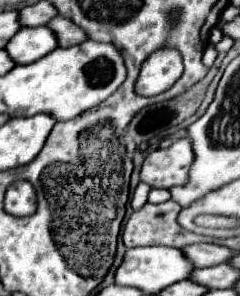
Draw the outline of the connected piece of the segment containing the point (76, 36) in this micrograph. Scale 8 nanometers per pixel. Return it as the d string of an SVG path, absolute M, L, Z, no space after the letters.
M54 17L46 27L54 31L54 35L58 39L58 47L72 47L72 45L86 41L86 33L80 27L76 27L74 23L70 23L68 19Z

